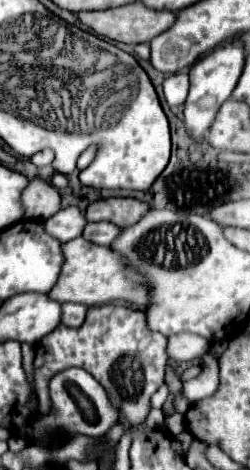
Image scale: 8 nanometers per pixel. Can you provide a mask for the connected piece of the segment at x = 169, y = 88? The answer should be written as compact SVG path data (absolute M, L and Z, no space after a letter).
M174 73L170 77L164 79L164 97L168 101L170 107L176 107L176 105L182 105L188 97L188 89L190 89L190 83L188 83L188 73Z

